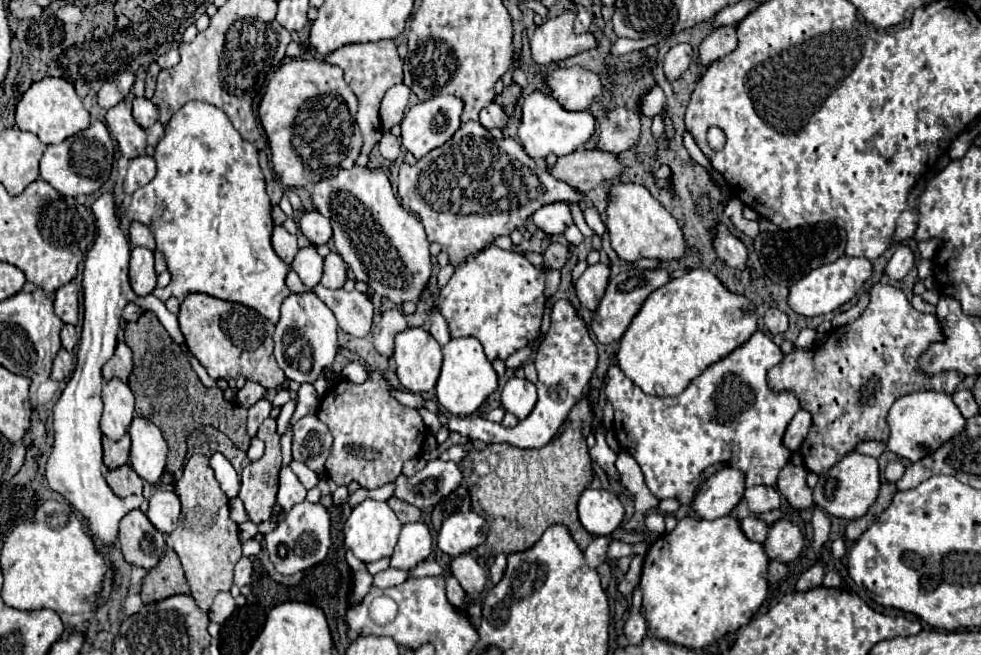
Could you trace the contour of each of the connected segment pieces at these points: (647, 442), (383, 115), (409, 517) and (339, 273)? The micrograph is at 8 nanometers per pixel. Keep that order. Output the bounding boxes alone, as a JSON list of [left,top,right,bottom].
[[605,330,799,506],[379,84,411,130],[387,498,421,524],[321,250,347,290]]

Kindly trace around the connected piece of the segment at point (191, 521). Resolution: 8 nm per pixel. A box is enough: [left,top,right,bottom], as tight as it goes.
[167,454,243,612]

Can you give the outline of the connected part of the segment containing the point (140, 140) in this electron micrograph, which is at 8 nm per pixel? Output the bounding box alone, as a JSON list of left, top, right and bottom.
[105,102,147,160]

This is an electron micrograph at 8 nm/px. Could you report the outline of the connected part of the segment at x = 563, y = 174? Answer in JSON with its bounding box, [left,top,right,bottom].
[551,150,623,192]

